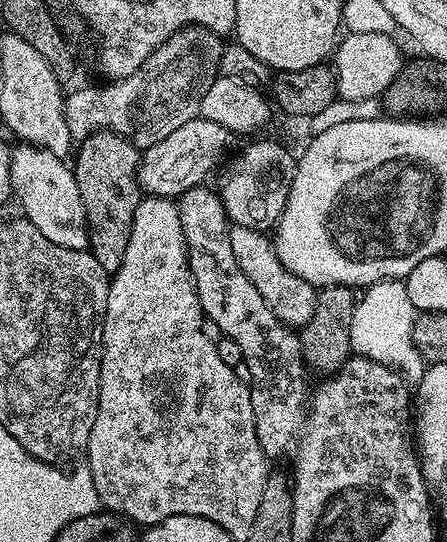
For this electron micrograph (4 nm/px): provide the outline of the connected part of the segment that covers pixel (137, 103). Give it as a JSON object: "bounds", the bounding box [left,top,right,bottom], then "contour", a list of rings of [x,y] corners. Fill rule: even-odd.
{"bounds":[63,25,225,151],"contour":[[[188,25],[185,29],[179,29],[133,75],[112,80],[111,85],[103,85],[100,89],[79,89],[76,93],[66,94],[63,106],[65,107],[65,119],[69,123],[69,131],[76,142],[82,143],[92,133],[106,131],[108,133],[120,133],[125,139],[129,139],[140,151],[147,149],[153,143],[161,143],[165,135],[177,131],[177,127],[189,123],[199,116],[201,99],[205,99],[205,91],[213,87],[216,77],[219,76],[219,64],[225,41],[222,36],[208,29],[200,29],[197,25]]]}

